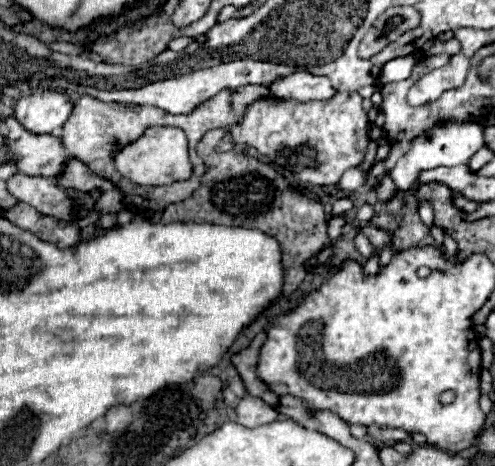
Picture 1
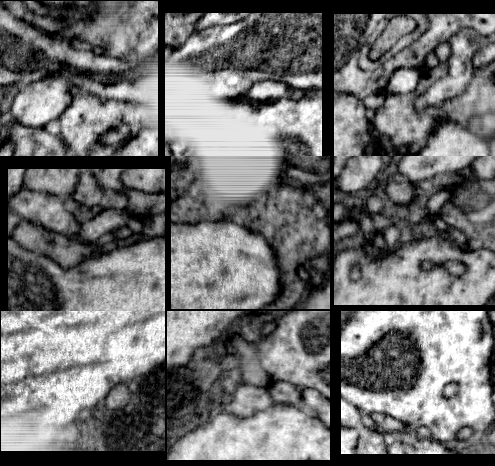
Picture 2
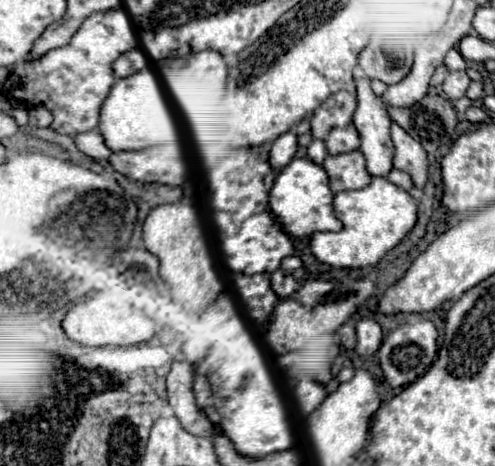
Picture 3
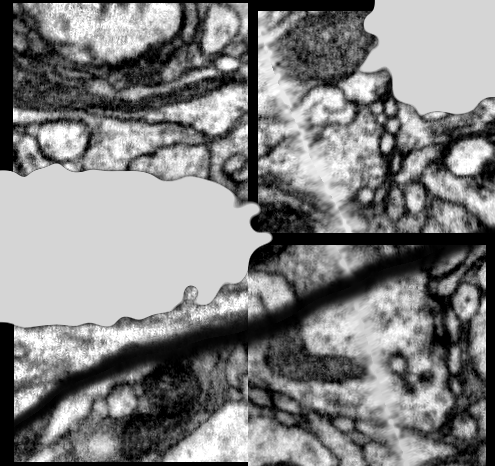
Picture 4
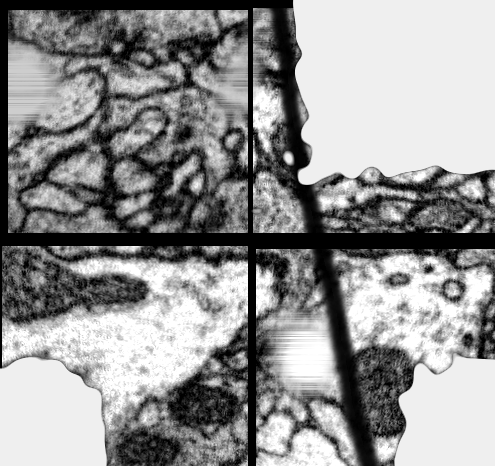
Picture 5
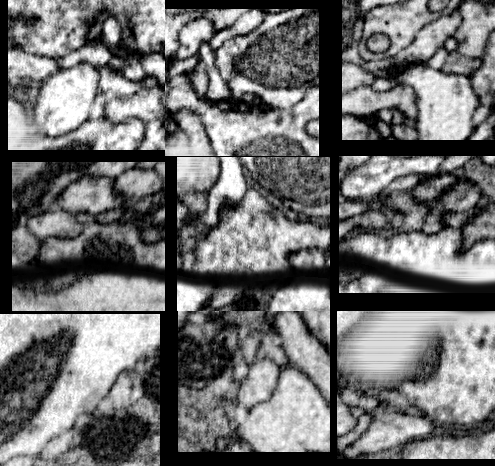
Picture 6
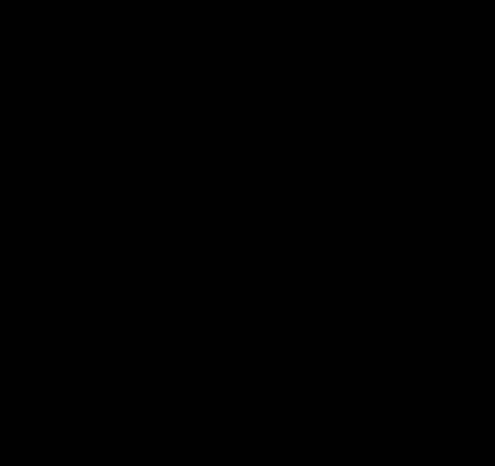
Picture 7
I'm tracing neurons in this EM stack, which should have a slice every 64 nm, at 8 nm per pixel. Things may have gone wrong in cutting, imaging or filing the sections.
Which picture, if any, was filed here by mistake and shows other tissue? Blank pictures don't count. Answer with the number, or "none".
3

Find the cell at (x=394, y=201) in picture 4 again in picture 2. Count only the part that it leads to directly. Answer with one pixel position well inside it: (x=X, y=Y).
(x=399, y=190)

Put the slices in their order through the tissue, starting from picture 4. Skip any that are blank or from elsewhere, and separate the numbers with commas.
4, 1, 2, 5, 6

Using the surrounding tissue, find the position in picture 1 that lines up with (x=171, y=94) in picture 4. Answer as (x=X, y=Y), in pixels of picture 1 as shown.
(x=149, y=72)

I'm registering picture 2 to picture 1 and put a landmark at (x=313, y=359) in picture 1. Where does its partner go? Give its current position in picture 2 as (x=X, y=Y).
(x=317, y=357)

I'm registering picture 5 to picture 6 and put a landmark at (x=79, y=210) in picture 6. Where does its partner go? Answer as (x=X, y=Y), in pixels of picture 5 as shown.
(x=79, y=187)

